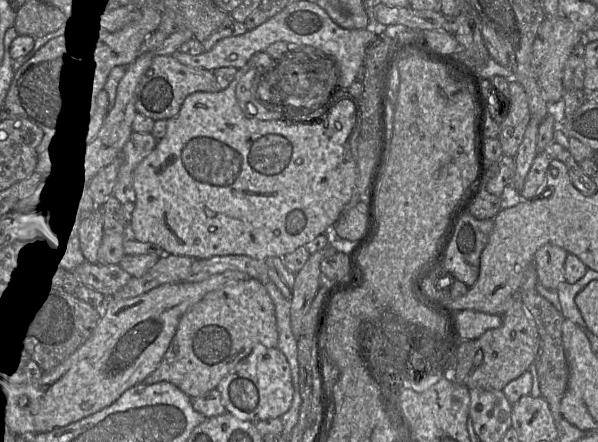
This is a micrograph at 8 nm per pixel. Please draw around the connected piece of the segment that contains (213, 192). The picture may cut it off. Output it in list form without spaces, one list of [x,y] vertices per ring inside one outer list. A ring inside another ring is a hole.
[[[289,44],[288,47],[292,51],[286,52],[283,55],[283,57],[281,57],[280,60],[278,60],[275,63],[273,67],[272,67],[273,65],[272,62],[270,63],[269,66],[263,66],[263,67],[266,67],[267,70],[261,76],[259,81],[259,88],[258,88],[258,91],[262,94],[262,97],[260,97],[259,100],[262,100],[261,102],[267,106],[267,108],[265,109],[269,109],[268,113],[269,114],[282,113],[283,119],[261,120],[254,117],[248,117],[242,111],[237,101],[236,87],[240,77],[242,77],[245,73],[247,73],[247,71],[250,71],[251,69],[255,68],[253,65],[250,65],[249,62],[244,67],[237,70],[237,73],[235,74],[233,80],[231,81],[231,83],[228,85],[227,88],[220,90],[218,92],[195,92],[186,97],[178,114],[167,120],[167,131],[165,136],[157,141],[157,144],[155,148],[152,150],[152,152],[147,157],[145,157],[133,171],[133,188],[135,190],[136,200],[134,203],[135,208],[131,214],[131,219],[128,222],[128,235],[130,237],[140,242],[148,242],[148,243],[155,244],[159,246],[164,251],[165,254],[188,256],[198,260],[209,259],[213,256],[227,256],[227,255],[245,255],[258,260],[266,260],[269,257],[283,258],[285,255],[295,251],[297,248],[304,246],[307,243],[313,241],[317,236],[324,233],[330,233],[330,231],[334,227],[337,220],[343,214],[343,209],[345,208],[345,205],[351,199],[354,191],[355,183],[357,180],[357,138],[358,138],[358,124],[360,121],[360,106],[359,106],[358,99],[353,97],[347,91],[343,91],[339,95],[336,103],[331,108],[331,110],[329,111],[329,113],[327,114],[324,120],[317,123],[304,123],[314,119],[323,109],[330,92],[336,86],[335,69],[327,70],[326,67],[320,66],[320,63],[322,63],[323,60],[328,60],[328,58],[325,56],[326,54],[323,53],[322,51],[318,51],[312,47],[300,46],[295,44]]]

